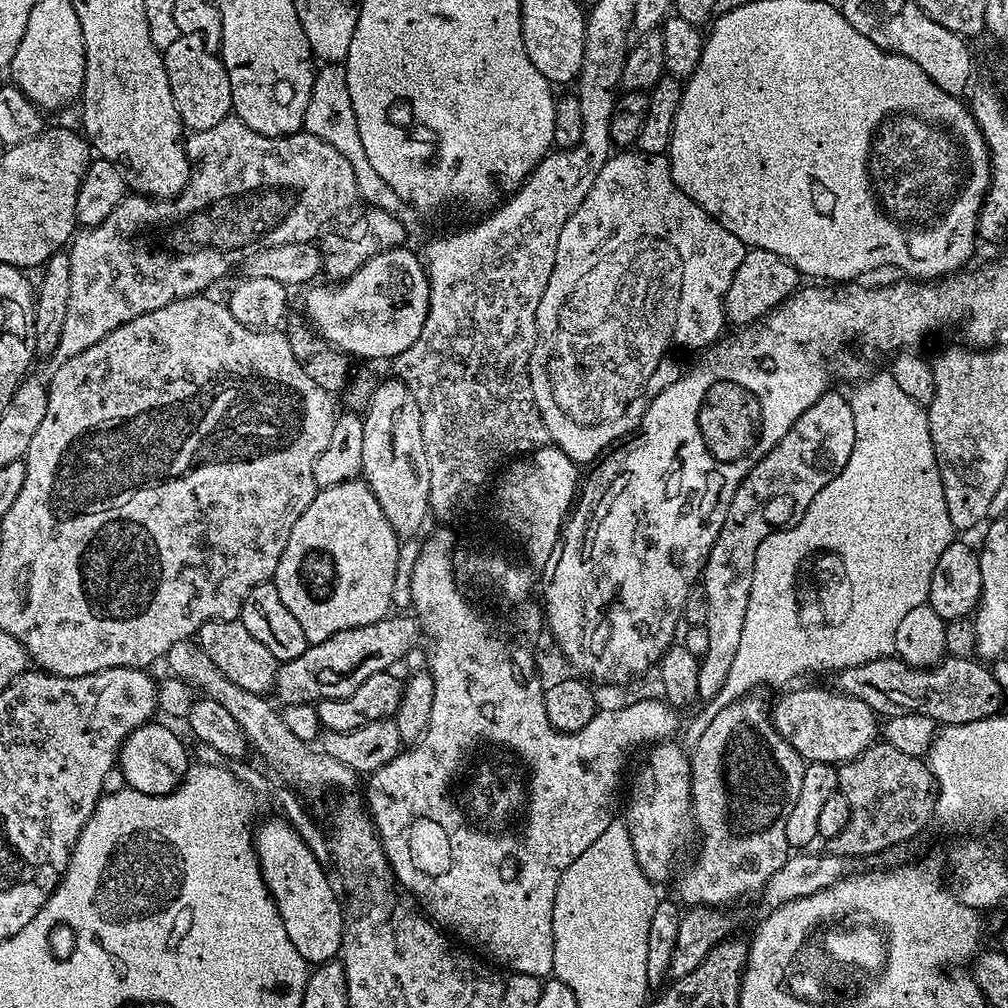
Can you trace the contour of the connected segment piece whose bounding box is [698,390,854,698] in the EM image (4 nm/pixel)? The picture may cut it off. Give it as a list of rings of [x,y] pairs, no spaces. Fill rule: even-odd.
[[[829,390],[802,413],[791,430],[749,470],[747,478],[738,486],[726,510],[722,530],[704,561],[702,585],[708,613],[702,626],[708,632],[710,646],[708,655],[700,660],[698,686],[701,697],[715,696],[726,682],[734,654],[738,654],[758,546],[773,530],[791,525],[794,518],[806,514],[810,502],[814,502],[814,494],[838,475],[853,446],[852,405],[835,390]]]

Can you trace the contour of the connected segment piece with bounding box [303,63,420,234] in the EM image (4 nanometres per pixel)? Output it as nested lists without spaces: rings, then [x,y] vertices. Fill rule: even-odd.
[[[325,63],[317,71],[310,94],[310,106],[306,106],[303,131],[322,138],[322,142],[330,142],[330,146],[334,146],[334,150],[338,150],[338,154],[345,156],[350,166],[354,166],[358,196],[361,201],[365,200],[365,205],[386,210],[386,214],[394,214],[394,218],[402,222],[405,233],[412,234],[419,230],[420,224],[416,221],[417,209],[398,198],[394,190],[390,190],[390,185],[374,171],[374,166],[370,166],[366,150],[362,150],[362,138],[358,138],[358,118],[354,118],[354,102],[350,102],[350,86],[346,86],[346,70],[343,63]]]

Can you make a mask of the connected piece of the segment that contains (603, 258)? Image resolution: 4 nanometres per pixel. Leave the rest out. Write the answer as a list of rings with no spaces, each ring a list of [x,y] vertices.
[[[620,150],[609,155],[602,170],[598,170],[598,178],[594,178],[594,186],[590,186],[590,194],[582,198],[582,206],[574,210],[574,214],[562,228],[562,234],[558,238],[558,254],[554,254],[554,270],[550,270],[546,294],[542,294],[542,302],[538,302],[536,345],[528,363],[528,377],[536,409],[540,412],[542,422],[546,422],[549,441],[555,447],[561,448],[576,465],[584,466],[588,463],[591,465],[601,453],[635,432],[650,402],[654,402],[654,398],[662,394],[662,390],[666,390],[670,382],[681,376],[680,352],[699,353],[701,350],[711,348],[721,339],[725,331],[724,308],[726,309],[728,291],[734,282],[736,271],[742,266],[745,251],[746,245],[737,236],[730,234],[726,226],[722,226],[714,217],[706,214],[702,206],[694,203],[676,185],[667,159],[657,158],[639,150]]]

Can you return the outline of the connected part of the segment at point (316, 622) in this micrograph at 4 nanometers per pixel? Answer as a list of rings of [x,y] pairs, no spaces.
[[[363,479],[347,480],[338,486],[321,488],[317,491],[314,502],[310,502],[310,506],[302,514],[302,518],[298,518],[298,522],[294,522],[294,530],[290,530],[286,550],[282,550],[282,558],[278,562],[274,577],[278,595],[282,597],[282,602],[286,602],[286,610],[290,610],[290,614],[294,614],[294,618],[298,618],[298,626],[302,626],[302,634],[306,634],[309,645],[326,642],[334,634],[338,634],[342,630],[350,630],[354,626],[370,626],[389,615],[388,607],[391,606],[392,595],[396,592],[396,571],[400,568],[400,544],[402,544],[401,537],[397,536],[390,526],[390,522],[386,522],[386,514],[382,514],[382,506],[378,506],[378,498],[374,498],[370,486],[364,483]]]

